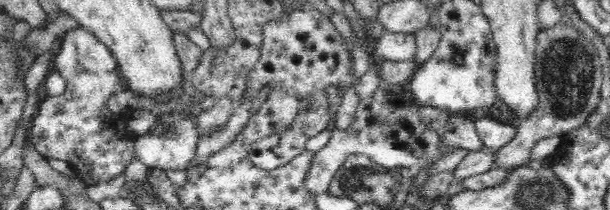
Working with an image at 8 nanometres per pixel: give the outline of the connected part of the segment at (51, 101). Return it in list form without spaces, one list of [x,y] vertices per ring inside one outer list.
[[[81,26],[68,29],[61,36],[63,39],[60,42],[60,49],[54,55],[52,65],[56,72],[65,79],[66,87],[60,95],[52,98],[46,97],[37,107],[36,113],[32,117],[33,123],[30,124],[32,129],[30,140],[34,142],[38,151],[45,158],[56,158],[68,162],[77,176],[87,186],[92,186],[124,171],[128,163],[135,157],[133,145],[137,136],[127,126],[125,129],[119,130],[115,121],[118,114],[110,113],[106,107],[107,98],[115,91],[125,89],[116,70],[116,60],[112,58],[108,46]]]

